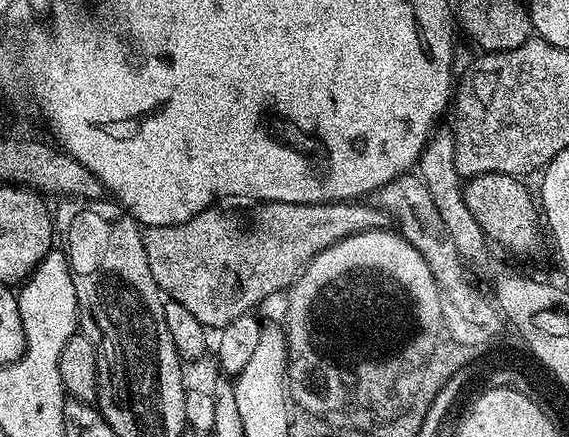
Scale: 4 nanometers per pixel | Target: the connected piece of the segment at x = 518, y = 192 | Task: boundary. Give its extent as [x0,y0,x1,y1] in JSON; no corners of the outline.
[463,174,545,258]

